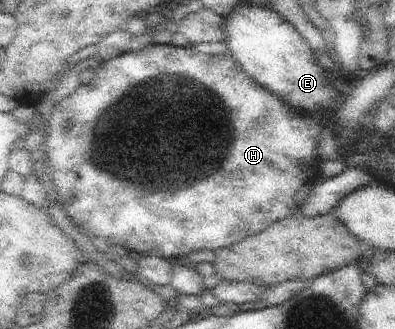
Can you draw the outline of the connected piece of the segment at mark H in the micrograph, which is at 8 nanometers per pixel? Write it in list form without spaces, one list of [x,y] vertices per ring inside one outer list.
[[[147,45],[143,50],[129,51],[128,53],[123,53],[118,57],[114,57],[106,62],[101,62],[100,67],[94,71],[94,77],[90,83],[86,85],[80,85],[76,91],[63,98],[55,106],[55,110],[52,114],[52,119],[50,124],[47,126],[46,138],[44,141],[44,148],[46,151],[46,159],[43,166],[47,166],[50,169],[50,174],[52,176],[53,182],[55,183],[57,194],[59,195],[59,202],[61,207],[65,208],[65,212],[69,214],[69,218],[85,230],[87,226],[87,232],[97,236],[97,238],[103,238],[105,242],[109,245],[120,244],[127,250],[138,252],[145,256],[156,256],[161,258],[166,258],[175,262],[175,259],[179,257],[185,257],[193,251],[200,251],[209,249],[212,251],[218,251],[219,249],[230,247],[235,245],[236,242],[243,240],[243,238],[257,234],[259,231],[265,230],[268,226],[271,226],[274,222],[283,220],[288,216],[294,215],[298,208],[295,201],[295,192],[299,190],[303,184],[307,182],[314,182],[315,177],[321,176],[322,160],[317,155],[317,137],[323,128],[323,120],[320,115],[308,115],[302,111],[293,110],[286,102],[283,102],[278,96],[275,96],[270,90],[263,88],[259,83],[256,83],[242,68],[239,62],[237,62],[232,55],[210,55],[207,53],[202,53],[201,51],[196,51],[191,48],[190,45],[186,47],[176,47],[174,45]]]

